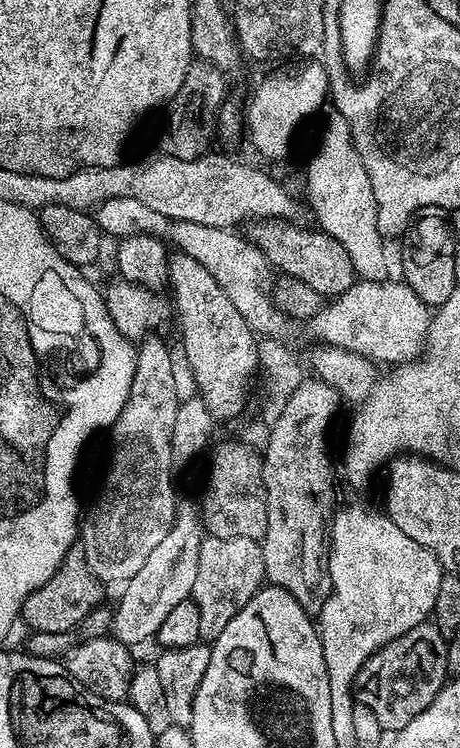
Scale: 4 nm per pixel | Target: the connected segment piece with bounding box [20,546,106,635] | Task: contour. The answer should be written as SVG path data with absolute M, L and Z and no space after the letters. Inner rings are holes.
M80 546L69 548L51 580L41 588L29 592L21 608L21 621L26 622L30 630L46 634L71 633L79 629L84 619L101 607L100 599L104 596L105 585L90 570L84 560L84 552Z

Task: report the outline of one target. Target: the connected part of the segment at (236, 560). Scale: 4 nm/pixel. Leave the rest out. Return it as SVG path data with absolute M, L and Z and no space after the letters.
M208 536L200 547L198 554L198 574L195 575L194 586L191 592L191 600L198 606L198 616L200 618L200 638L201 641L211 642L216 640L222 630L226 630L230 620L246 606L248 602L255 598L256 592L265 583L264 574L264 550L259 540L250 538L218 538Z

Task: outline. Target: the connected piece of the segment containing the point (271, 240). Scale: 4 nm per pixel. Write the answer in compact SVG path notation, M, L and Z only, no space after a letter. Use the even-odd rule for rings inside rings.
M284 218L261 219L253 226L250 239L264 252L277 273L298 282L306 282L306 286L310 286L310 290L314 290L321 298L335 298L350 290L358 277L346 250L337 246L336 239L332 236L319 230L313 231L312 236L310 229L299 228L292 223L296 222L289 222ZM312 256L316 260L328 260L328 264L315 264Z

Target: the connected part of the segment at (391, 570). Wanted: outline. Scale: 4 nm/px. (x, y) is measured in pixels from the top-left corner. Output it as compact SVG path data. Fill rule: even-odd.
M360 504L344 508L330 520L330 543L326 548L326 576L332 579L332 593L319 605L318 631L330 678L330 718L336 708L354 704L354 681L358 670L386 642L406 634L433 615L442 565L433 552L427 552L414 538L406 538L383 511L371 512Z

